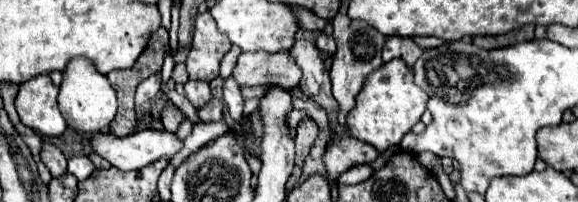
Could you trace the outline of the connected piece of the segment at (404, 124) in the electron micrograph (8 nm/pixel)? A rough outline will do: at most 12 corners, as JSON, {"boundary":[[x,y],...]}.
{"boundary":[[401,59],[373,71],[349,133],[383,153],[425,111]]}

